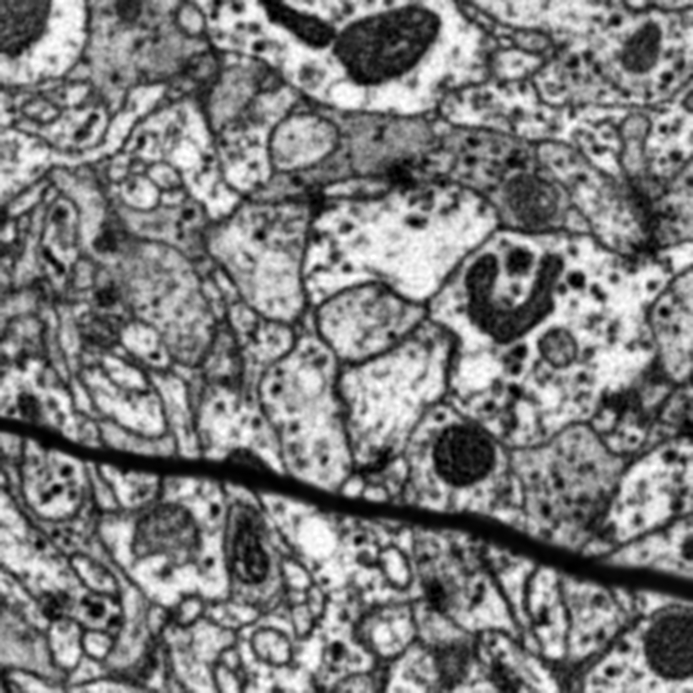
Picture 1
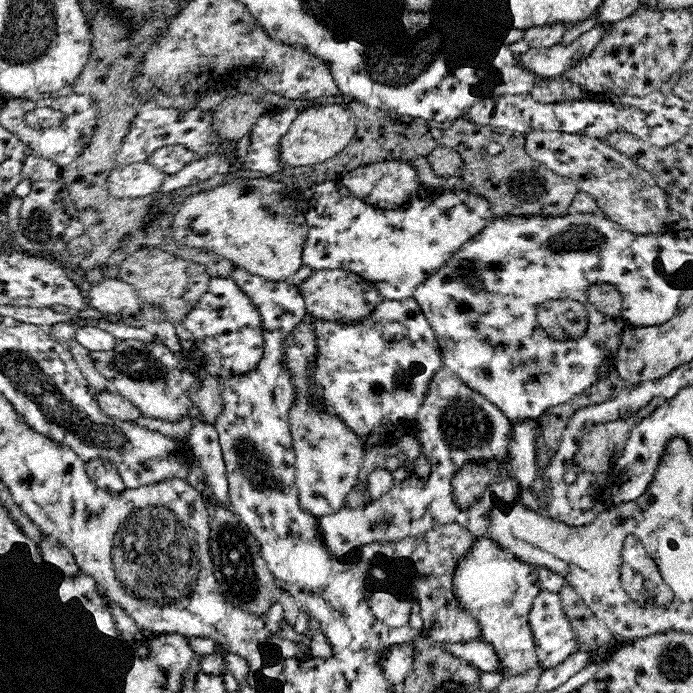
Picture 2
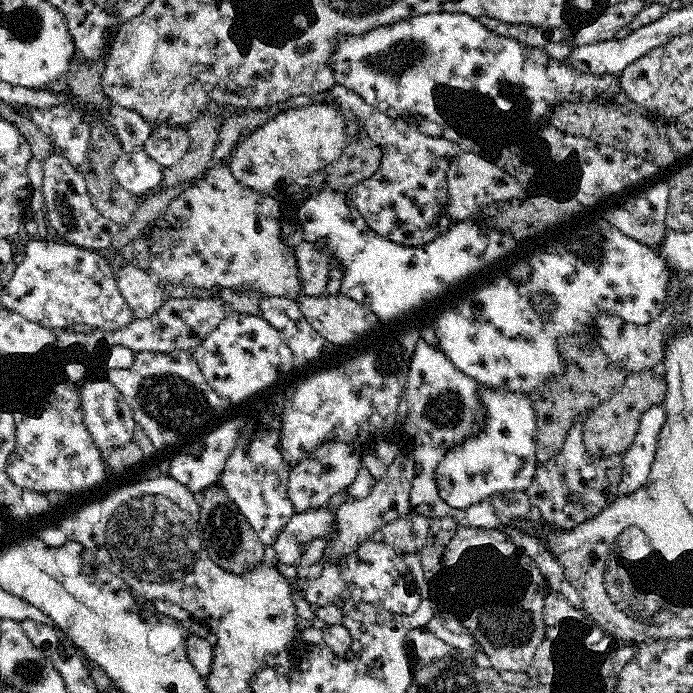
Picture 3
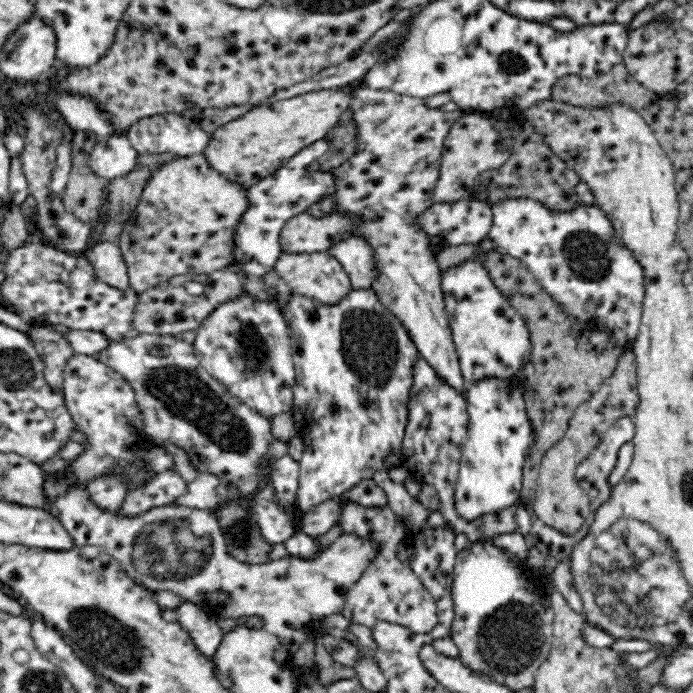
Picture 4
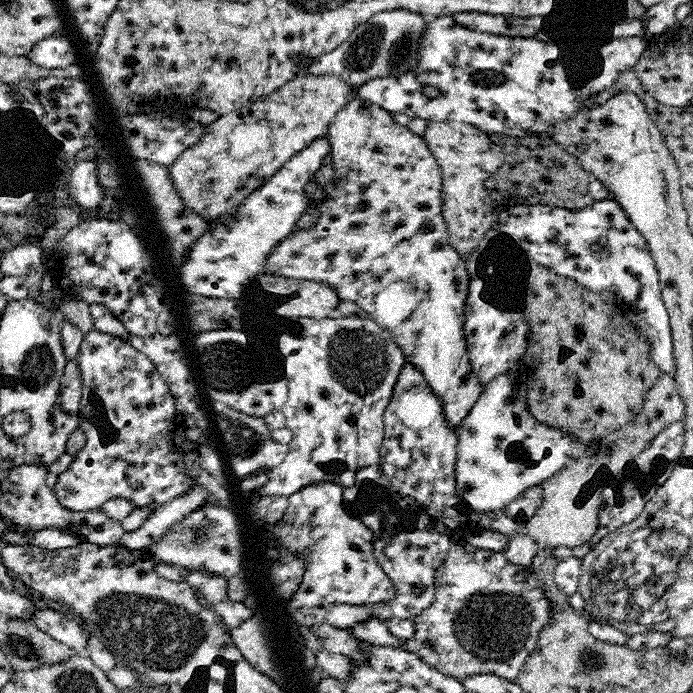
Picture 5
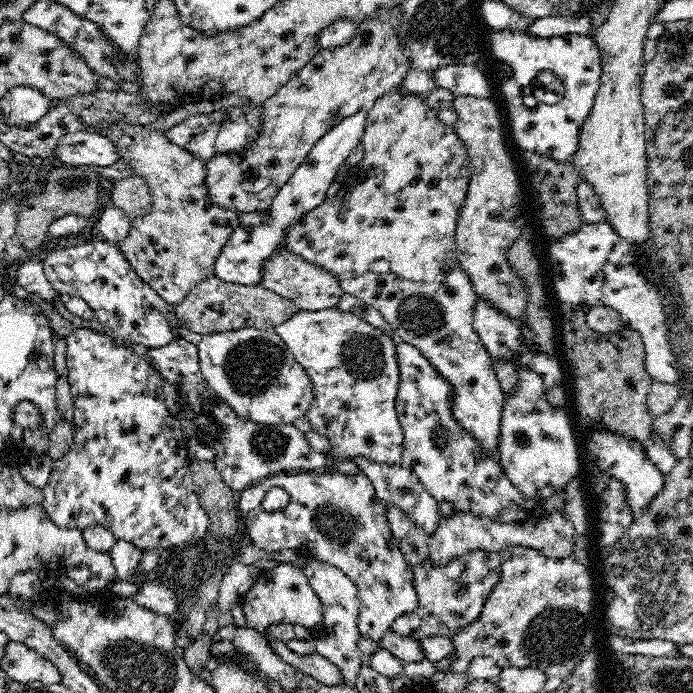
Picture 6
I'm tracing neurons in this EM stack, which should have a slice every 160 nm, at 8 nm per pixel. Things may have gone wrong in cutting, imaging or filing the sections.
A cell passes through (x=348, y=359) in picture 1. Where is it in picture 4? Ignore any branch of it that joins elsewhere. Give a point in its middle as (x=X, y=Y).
(x=322, y=276)

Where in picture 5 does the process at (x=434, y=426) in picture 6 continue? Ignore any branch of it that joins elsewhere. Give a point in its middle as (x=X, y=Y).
(x=418, y=449)

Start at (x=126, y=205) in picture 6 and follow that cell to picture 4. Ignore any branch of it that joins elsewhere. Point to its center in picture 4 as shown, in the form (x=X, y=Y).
(x=124, y=193)

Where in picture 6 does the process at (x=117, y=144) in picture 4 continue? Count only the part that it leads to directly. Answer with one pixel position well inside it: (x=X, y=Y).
(x=89, y=149)

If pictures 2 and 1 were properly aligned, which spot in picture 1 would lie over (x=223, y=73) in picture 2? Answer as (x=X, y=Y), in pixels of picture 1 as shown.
(x=191, y=76)

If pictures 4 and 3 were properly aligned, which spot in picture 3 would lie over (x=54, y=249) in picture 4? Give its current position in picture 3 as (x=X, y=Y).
(x=73, y=243)

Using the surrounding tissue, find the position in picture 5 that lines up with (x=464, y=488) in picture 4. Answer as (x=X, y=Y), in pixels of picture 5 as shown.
(x=446, y=495)

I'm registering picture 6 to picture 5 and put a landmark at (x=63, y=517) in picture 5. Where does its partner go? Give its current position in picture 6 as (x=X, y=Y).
(x=56, y=537)

